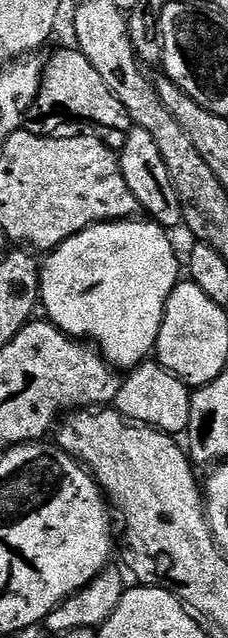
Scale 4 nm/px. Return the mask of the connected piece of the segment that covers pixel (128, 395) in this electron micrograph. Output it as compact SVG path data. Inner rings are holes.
M144 362L123 376L123 385L121 390L117 390L113 408L128 422L146 424L148 428L156 428L168 434L183 434L189 426L191 393L192 389L162 364Z

